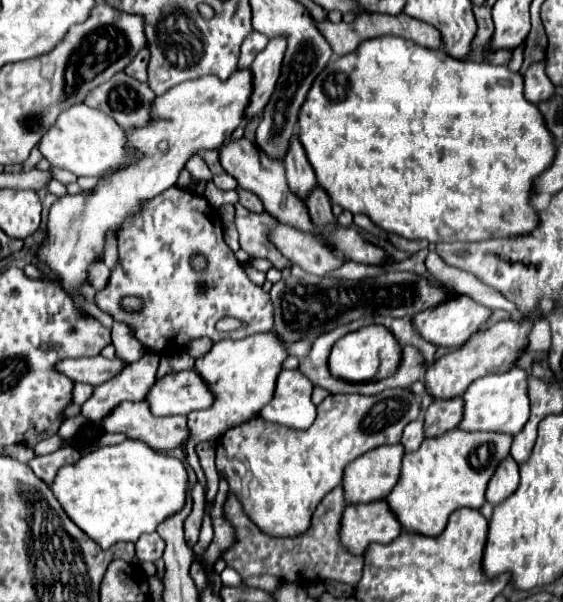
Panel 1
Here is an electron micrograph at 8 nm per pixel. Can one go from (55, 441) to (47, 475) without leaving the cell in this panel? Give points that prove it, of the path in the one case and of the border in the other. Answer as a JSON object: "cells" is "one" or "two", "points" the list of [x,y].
{"cells":"two","points":[[37,456],[42,457],[42,455],[54,453],[54,451],[58,451],[58,449],[61,449],[63,446]]}

